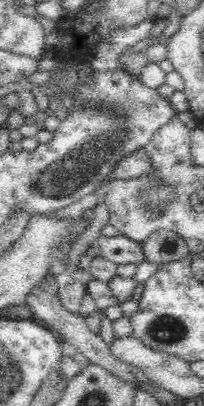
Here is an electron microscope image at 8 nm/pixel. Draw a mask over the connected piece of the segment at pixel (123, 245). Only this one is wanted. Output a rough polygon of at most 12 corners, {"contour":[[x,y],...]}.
{"contour":[[124,235],[98,236],[102,257],[116,264],[144,262],[141,243]]}

